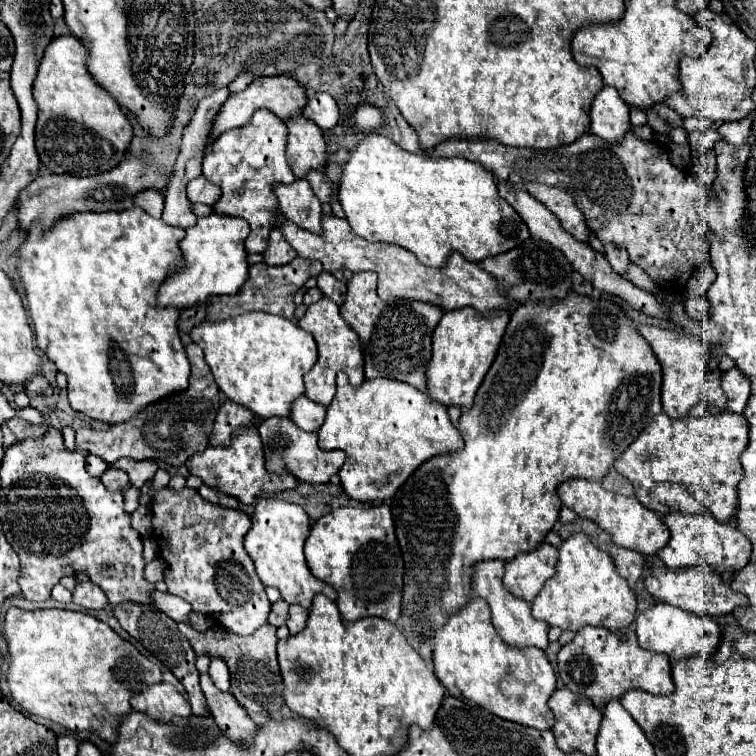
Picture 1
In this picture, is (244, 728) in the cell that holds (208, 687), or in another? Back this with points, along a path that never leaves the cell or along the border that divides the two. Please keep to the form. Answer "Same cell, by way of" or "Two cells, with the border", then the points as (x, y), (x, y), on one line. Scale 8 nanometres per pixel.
Same cell, by way of (224, 705)

